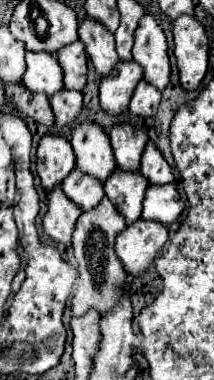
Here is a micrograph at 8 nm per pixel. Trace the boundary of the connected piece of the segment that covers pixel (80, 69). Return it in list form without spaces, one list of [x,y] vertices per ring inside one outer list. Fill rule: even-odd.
[[[80,40],[60,48],[56,58],[64,72],[64,86],[66,88],[80,88],[86,86],[86,72],[88,72],[88,56],[84,52],[84,44]]]

